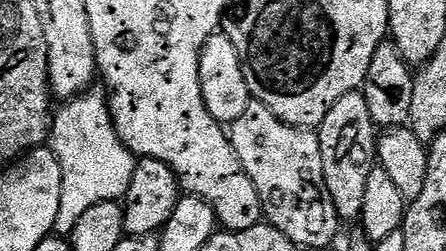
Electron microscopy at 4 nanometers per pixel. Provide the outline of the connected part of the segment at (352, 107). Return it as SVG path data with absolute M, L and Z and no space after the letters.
M363 92L342 95L330 115L321 123L319 130L322 147L322 167L324 168L324 185L334 199L341 222L359 222L362 211L362 199L366 195L366 182L370 180L370 171L377 168L376 143L378 127L370 119L370 107L366 107Z

